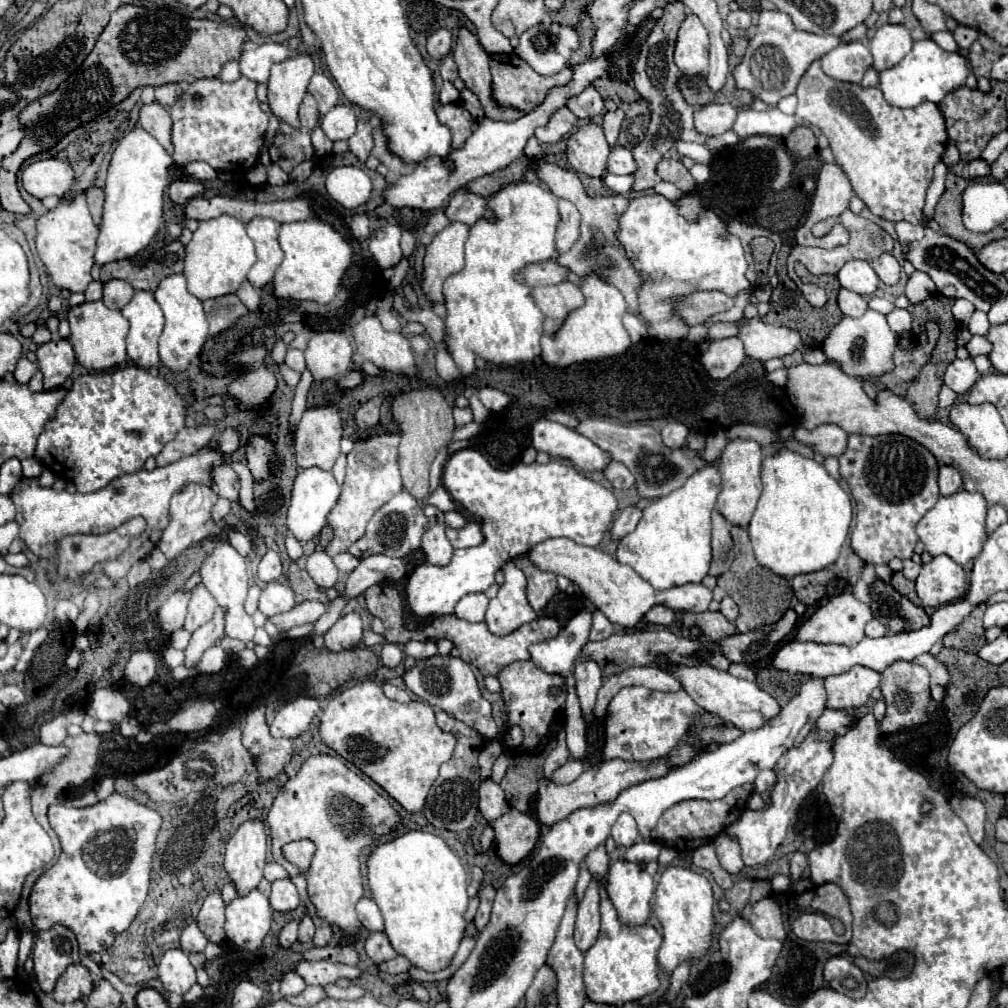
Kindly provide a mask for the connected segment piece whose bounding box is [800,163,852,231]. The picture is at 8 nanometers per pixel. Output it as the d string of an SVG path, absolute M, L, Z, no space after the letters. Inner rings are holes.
M824 163L818 175L816 193L812 199L812 213L808 215L806 223L800 229L810 231L814 223L824 221L828 217L836 217L848 209L852 197L852 185L848 175L836 163Z

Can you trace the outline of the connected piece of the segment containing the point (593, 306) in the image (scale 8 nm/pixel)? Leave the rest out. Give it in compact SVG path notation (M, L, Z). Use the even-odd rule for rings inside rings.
M596 273L582 275L580 279L580 291L584 293L586 303L580 309L574 309L554 335L542 337L542 355L544 361L550 365L566 367L572 363L614 357L622 355L630 347L630 337L622 327L622 315L628 311L624 295Z

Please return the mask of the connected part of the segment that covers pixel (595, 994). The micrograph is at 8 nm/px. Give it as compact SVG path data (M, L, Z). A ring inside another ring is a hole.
M600 891L600 915L602 927L598 941L584 953L584 985L590 1001L600 1001L604 1005L624 1005L630 1001L638 1001L648 993L654 993L660 987L658 979L658 949L662 945L662 937L656 933L652 925L642 927L626 927L616 919L616 911L608 901L606 891Z

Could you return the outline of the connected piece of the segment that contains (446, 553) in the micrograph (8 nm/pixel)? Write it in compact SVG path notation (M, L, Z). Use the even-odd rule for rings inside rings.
M426 505L424 515L428 517L428 529L422 537L422 551L426 553L426 561L432 565L448 565L454 547L446 537L444 513L434 505Z

